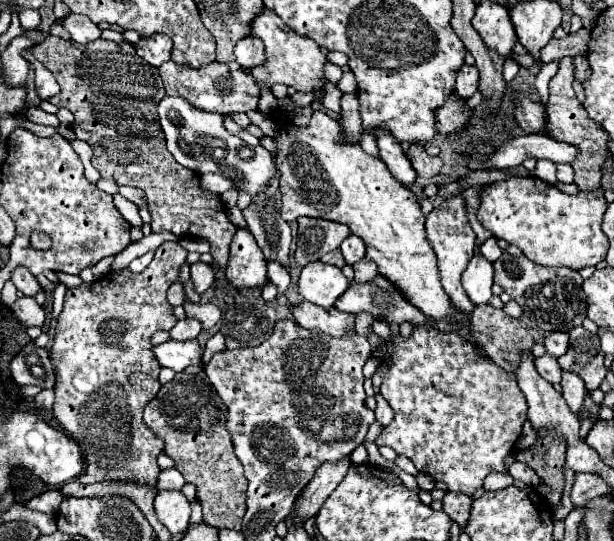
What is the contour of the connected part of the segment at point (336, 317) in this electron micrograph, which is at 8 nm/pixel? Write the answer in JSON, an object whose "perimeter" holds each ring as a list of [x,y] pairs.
{"perimeter":[[[302,300],[298,306],[292,306],[292,314],[294,314],[294,320],[312,330],[312,328],[318,328],[330,336],[342,336],[350,326],[354,326],[354,316],[348,314],[348,312],[342,312],[342,310],[336,310],[336,308],[320,308],[312,302],[306,302]]]}

